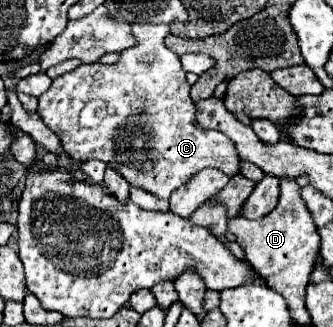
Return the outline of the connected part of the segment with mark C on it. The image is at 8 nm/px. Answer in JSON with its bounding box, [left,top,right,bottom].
[38,24,240,200]

